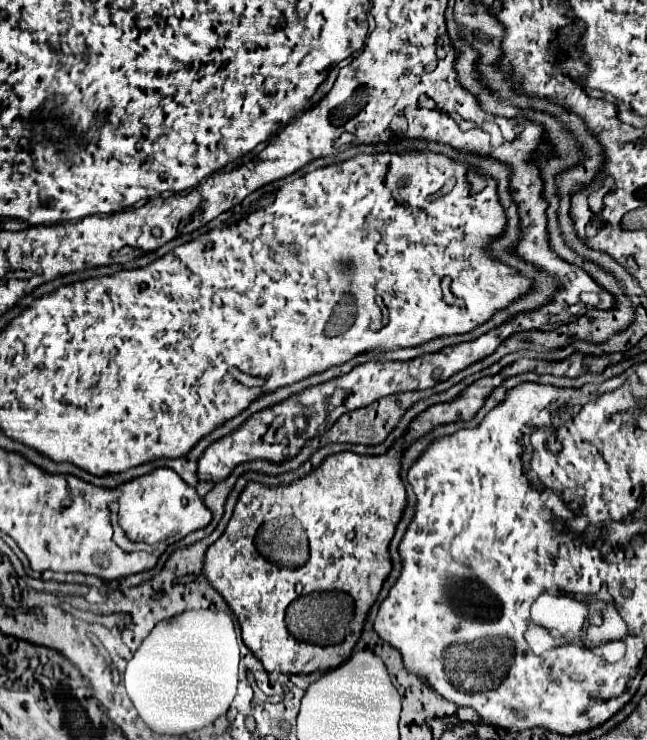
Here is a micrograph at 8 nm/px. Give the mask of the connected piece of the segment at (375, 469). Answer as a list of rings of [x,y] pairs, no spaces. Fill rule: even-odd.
[[[402,440],[382,456],[340,452],[328,456],[318,470],[288,486],[264,488],[260,484],[248,484],[242,492],[224,534],[206,552],[204,574],[228,602],[240,624],[242,640],[248,644],[252,654],[262,660],[268,672],[276,668],[290,674],[310,674],[316,670],[326,672],[348,660],[384,580],[392,572],[388,546],[406,508],[400,460]],[[278,516],[294,516],[308,532],[310,558],[300,568],[274,564],[256,550],[254,536],[258,528]],[[312,590],[340,590],[354,598],[356,610],[342,644],[316,646],[296,640],[286,630],[284,614],[288,604],[300,594],[310,594]]]

